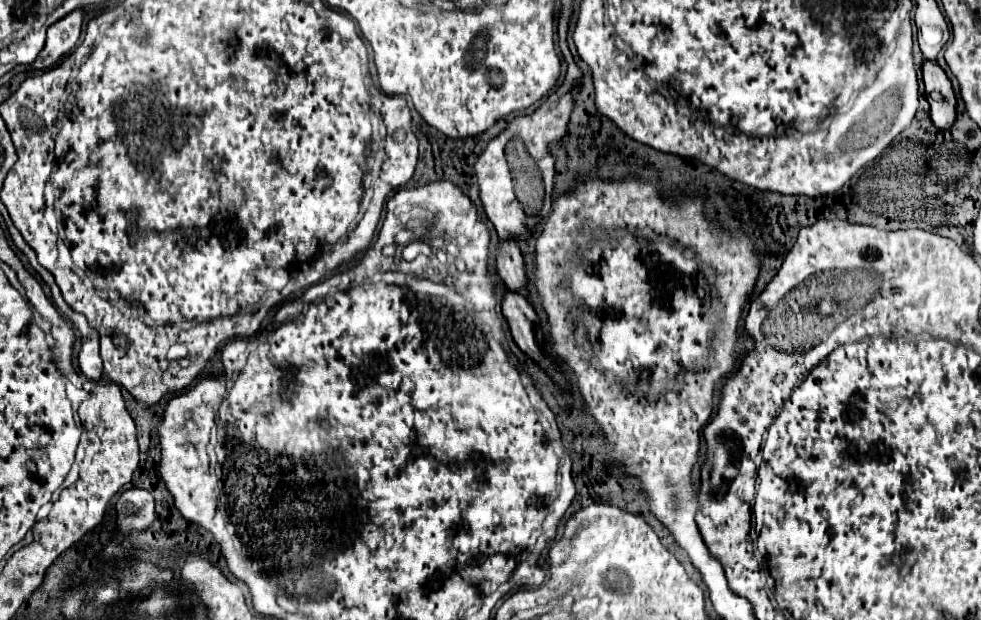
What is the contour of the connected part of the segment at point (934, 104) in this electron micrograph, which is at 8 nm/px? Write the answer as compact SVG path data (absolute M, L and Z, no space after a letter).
M923 62L923 82L927 102L931 106L929 118L937 130L951 130L957 120L957 100L953 86L937 62Z

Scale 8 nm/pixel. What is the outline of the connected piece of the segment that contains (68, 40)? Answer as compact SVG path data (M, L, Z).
M73 12L65 20L59 20L57 24L49 26L47 30L47 42L41 50L41 56L33 62L33 68L51 68L55 66L63 56L67 56L79 42L81 36L81 22L83 12Z

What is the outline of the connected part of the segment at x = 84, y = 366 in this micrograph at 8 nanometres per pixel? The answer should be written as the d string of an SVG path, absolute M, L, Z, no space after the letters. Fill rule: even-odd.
M43 272L41 274L43 280L49 284L51 288L51 296L53 296L53 302L57 306L57 310L67 316L73 326L79 330L79 336L81 336L81 348L79 348L79 354L77 354L77 362L79 362L79 370L89 378L89 380L99 380L101 378L101 370L103 370L103 364L101 364L101 356L99 356L99 334L89 328L87 324L87 318L73 312L67 302L63 300L61 296L61 290L59 286L55 284L55 278L49 274L49 272Z

